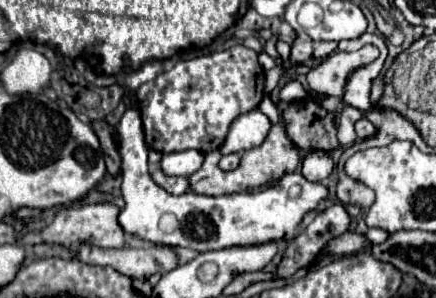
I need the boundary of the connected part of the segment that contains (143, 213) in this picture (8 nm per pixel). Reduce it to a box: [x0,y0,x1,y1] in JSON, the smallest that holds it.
[119,108,327,252]

